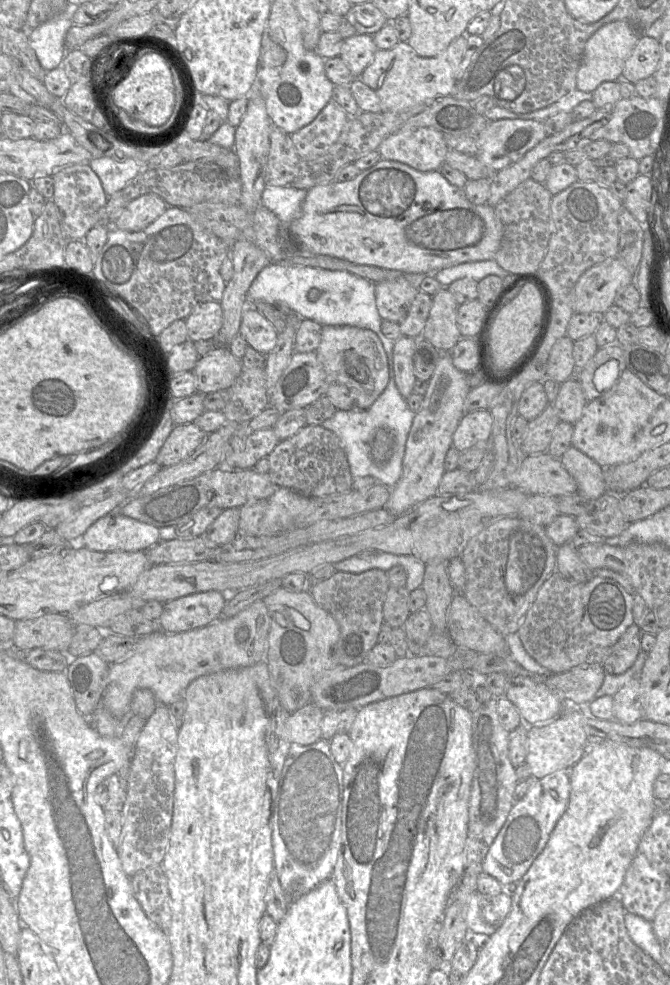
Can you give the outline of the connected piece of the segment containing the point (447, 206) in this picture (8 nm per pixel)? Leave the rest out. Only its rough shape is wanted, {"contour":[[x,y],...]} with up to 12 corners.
{"contour":[[385,159],[309,189],[317,255],[425,275],[493,260],[494,207]]}

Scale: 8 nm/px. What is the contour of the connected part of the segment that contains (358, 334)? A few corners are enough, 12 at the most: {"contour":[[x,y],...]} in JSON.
{"contour":[[323,325],[315,352],[337,410],[368,409],[388,385],[377,334]]}

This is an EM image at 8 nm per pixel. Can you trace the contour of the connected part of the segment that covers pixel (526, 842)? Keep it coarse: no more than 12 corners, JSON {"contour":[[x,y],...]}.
{"contour":[[569,770],[534,780],[482,862],[518,883],[567,808]]}

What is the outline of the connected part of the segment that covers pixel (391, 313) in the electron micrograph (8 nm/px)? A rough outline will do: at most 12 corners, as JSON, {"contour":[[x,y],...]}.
{"contour":[[405,278],[375,284],[382,320],[401,323],[419,287]]}

